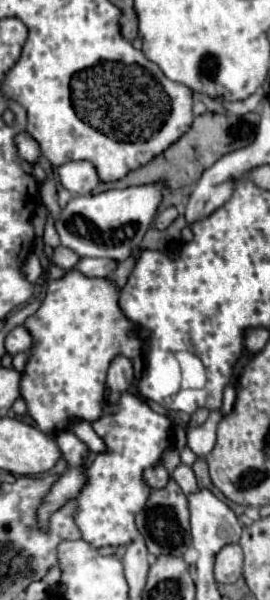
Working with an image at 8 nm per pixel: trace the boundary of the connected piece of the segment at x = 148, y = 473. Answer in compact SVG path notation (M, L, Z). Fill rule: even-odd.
M156 465L144 471L144 483L150 489L160 489L162 485L166 485L166 481L168 481L168 473L166 469L162 469L162 465Z

